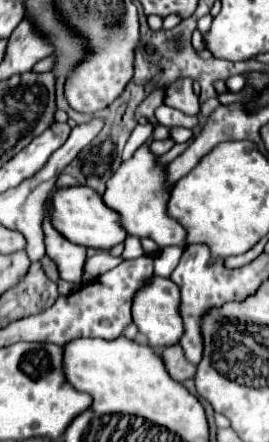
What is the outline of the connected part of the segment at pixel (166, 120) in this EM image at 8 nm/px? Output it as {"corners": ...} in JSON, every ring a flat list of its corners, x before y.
{"corners":[[162,105,156,109,156,119,164,127,188,127,188,129,192,129,198,125,198,121,194,117,188,117,182,111,176,111,174,107,168,107,168,105]]}

